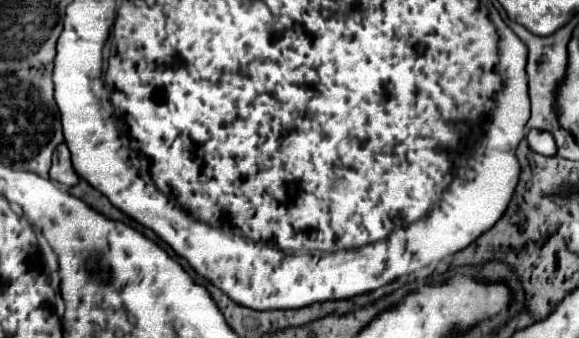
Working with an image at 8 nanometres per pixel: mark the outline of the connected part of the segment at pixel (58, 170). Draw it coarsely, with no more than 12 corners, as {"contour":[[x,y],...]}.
{"contour":[[65,144],[57,146],[51,180],[65,186],[75,186],[79,176],[75,174]]}

